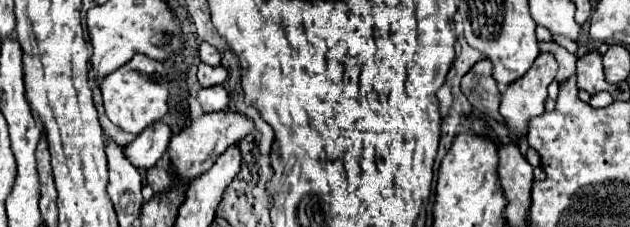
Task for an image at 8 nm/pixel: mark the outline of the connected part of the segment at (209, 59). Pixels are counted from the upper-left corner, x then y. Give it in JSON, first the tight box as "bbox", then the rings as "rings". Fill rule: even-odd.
{"bbox":[200,43,220,65],"rings":[[[208,43],[200,45],[200,61],[206,65],[220,65],[220,51]]]}

